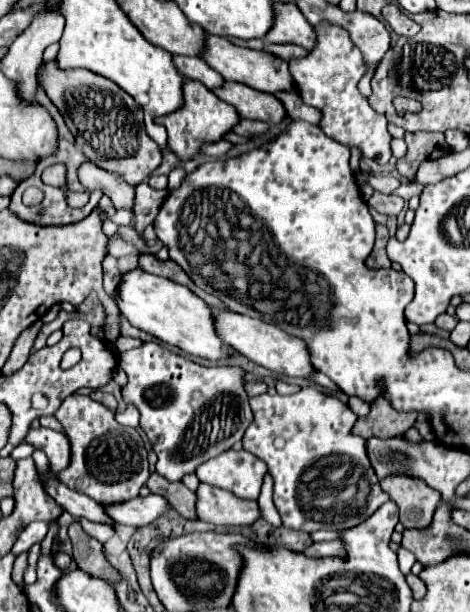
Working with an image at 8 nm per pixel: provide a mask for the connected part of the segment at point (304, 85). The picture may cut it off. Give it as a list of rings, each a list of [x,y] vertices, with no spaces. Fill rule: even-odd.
[[[320,23],[316,27],[318,45],[314,51],[310,51],[302,59],[292,59],[290,73],[294,77],[298,95],[306,105],[318,107],[324,113],[324,119],[320,121],[320,129],[330,135],[334,141],[340,141],[348,147],[358,147],[364,157],[386,165],[392,157],[390,141],[392,135],[388,131],[386,117],[378,115],[366,101],[366,97],[358,91],[358,81],[366,75],[368,65],[364,63],[364,57],[360,49],[350,41],[348,31],[342,27],[334,27],[330,23]]]

